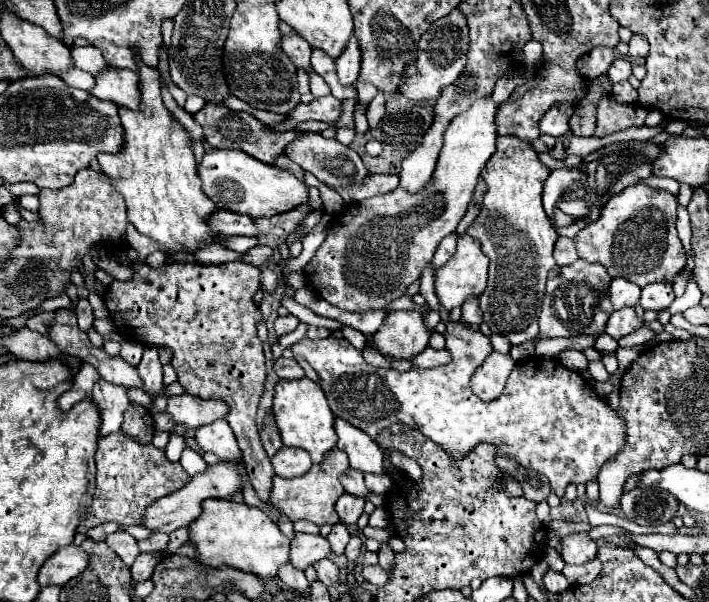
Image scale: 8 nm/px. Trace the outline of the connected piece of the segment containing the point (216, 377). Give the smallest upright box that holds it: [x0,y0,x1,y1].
[104,253,274,503]

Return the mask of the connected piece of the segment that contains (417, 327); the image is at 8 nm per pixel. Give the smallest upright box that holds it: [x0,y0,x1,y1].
[370,311,430,359]

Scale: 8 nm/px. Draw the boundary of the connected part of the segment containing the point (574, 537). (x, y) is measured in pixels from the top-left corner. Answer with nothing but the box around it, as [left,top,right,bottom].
[562,533,596,565]

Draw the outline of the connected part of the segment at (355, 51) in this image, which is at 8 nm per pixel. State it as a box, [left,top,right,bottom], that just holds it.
[336,35,360,85]

